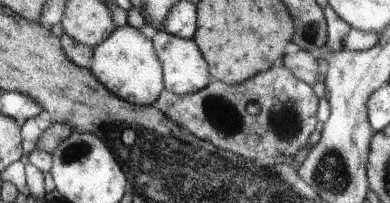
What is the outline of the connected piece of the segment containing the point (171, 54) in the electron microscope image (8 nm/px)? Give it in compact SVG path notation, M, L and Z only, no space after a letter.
M165 28L158 30L152 39L154 40L159 60L162 61L162 68L166 73L167 91L178 93L179 95L193 94L204 89L213 80L209 62L194 39L172 35Z

